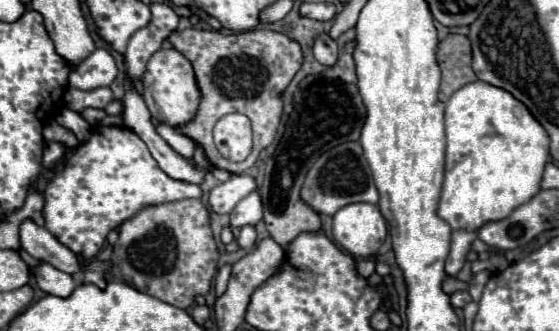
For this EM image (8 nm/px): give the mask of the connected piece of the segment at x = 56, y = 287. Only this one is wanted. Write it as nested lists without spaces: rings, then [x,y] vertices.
[[[41,262],[39,268],[33,270],[33,274],[37,276],[37,286],[51,296],[59,296],[59,298],[69,298],[75,290],[75,282],[69,274],[53,268],[47,262]]]

